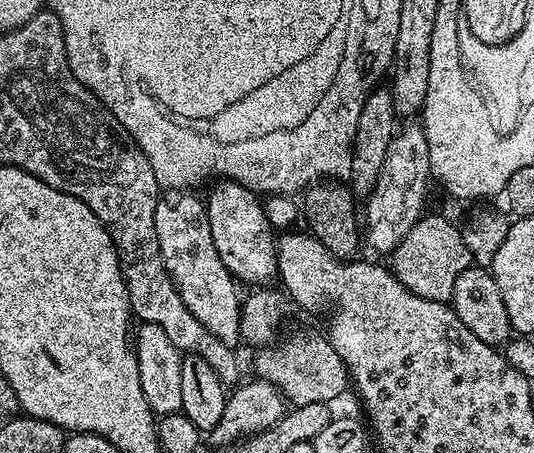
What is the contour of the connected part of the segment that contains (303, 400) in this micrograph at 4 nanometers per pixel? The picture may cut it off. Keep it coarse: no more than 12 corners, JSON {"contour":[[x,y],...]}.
{"contour":[[322,336],[266,346],[257,379],[293,407],[329,405],[348,388]]}

